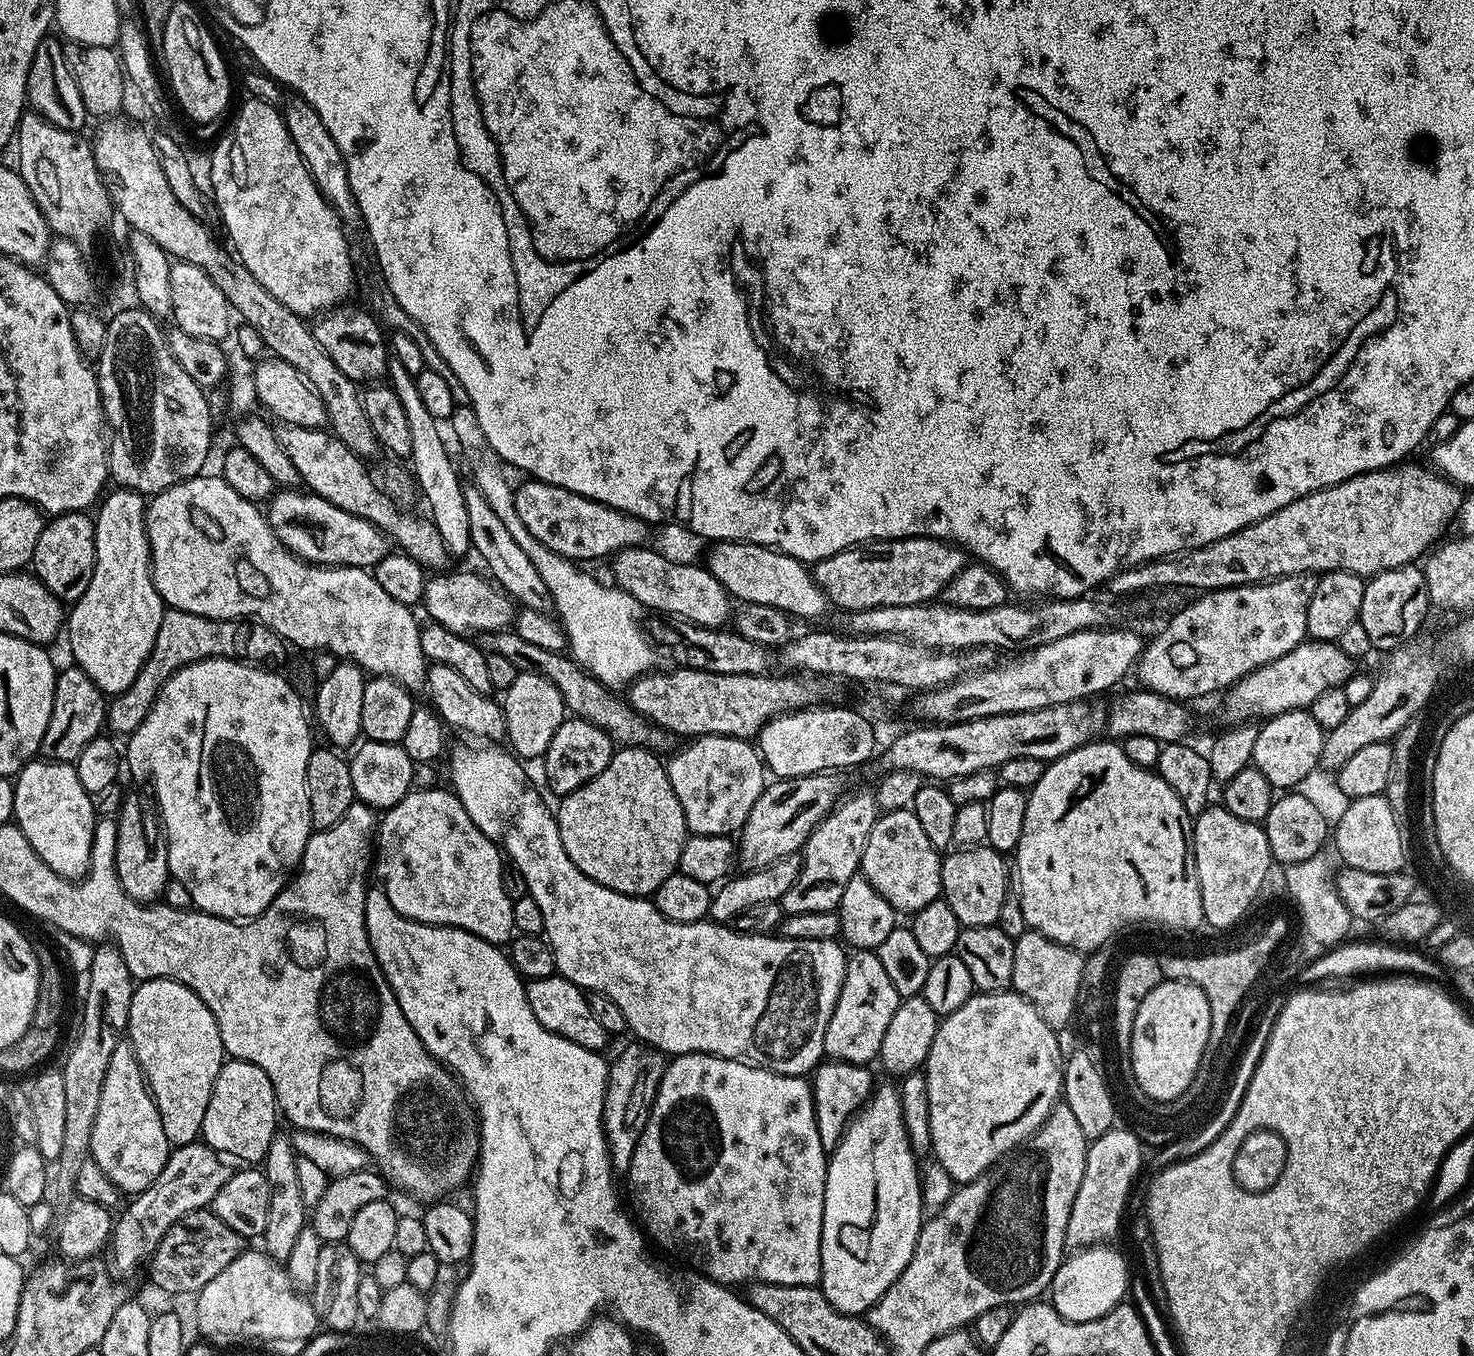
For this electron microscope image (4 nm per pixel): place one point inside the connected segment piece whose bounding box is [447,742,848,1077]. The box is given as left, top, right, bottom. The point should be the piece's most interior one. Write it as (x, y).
(704, 987)

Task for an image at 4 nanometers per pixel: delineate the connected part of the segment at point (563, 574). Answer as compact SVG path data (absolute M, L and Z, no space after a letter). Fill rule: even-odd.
M472 407L455 408L452 411L450 427L460 443L461 450L464 451L465 458L468 459L468 468L472 471L471 483L475 484L478 490L482 490L486 502L490 502L494 514L498 514L499 520L506 525L506 530L510 530L514 542L522 546L526 558L530 558L538 574L542 574L542 582L546 582L546 590L550 590L552 595L555 615L568 636L567 651L572 660L598 683L611 690L620 690L620 687L623 689L640 676L659 669L661 653L650 639L646 628L640 625L640 619L646 615L644 605L621 588L595 580L590 573L580 569L583 567L542 546L542 542L538 542L538 538L534 538L534 534L526 530L526 525L514 506L516 493L514 484L508 481L508 476L504 473L506 465L490 446L490 442L486 442L486 434L482 434L482 426L478 426L478 414L474 414Z

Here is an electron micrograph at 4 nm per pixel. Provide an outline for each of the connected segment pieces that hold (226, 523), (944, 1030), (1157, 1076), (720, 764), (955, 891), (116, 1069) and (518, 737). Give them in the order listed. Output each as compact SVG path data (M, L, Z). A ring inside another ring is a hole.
M208 475L191 476L189 480L178 482L164 492L155 493L147 501L144 510L146 534L148 535L150 555L152 555L152 581L168 608L186 610L190 614L205 616L211 620L250 620L258 624L265 624L269 630L277 632L280 639L289 645L297 644L300 648L325 648L326 651L333 652L341 661L351 661L372 676L389 676L391 680L397 680L409 690L416 690L419 684L421 687L425 683L426 661L422 654L422 642L420 641L421 625L416 624L416 616L412 613L415 611L409 605L394 602L394 598L390 598L390 594L386 594L386 590L382 590L382 586L378 586L375 575L367 568L342 568L326 564L309 564L307 560L301 560L290 549L282 547L274 530L268 525L267 515L261 509L259 512L256 509L259 507L253 501L242 498L242 494L238 494L238 490L234 490L234 486L226 483L223 475Z
M1015 990L1003 992L977 991L958 1010L954 1010L949 1016L943 1017L936 1025L934 1042L930 1046L928 1061L924 1063L923 1074L926 1078L926 1090L930 1098L930 1138L932 1139L931 1155L948 1173L957 1185L969 1184L974 1178L978 1178L992 1164L997 1164L1008 1152L1017 1151L1024 1141L1037 1135L1040 1127L1047 1122L1052 1115L1052 1109L1056 1107L1062 1096L1064 1087L1065 1053L1060 1053L1060 1040L1057 1029L1052 1028L1042 1018L1039 1010L1033 1006L1025 996L1019 996Z
M1161 980L1138 1006L1130 1031L1134 1078L1155 1102L1178 1099L1192 1084L1210 1038L1210 1002L1185 980Z
M698 736L685 744L688 745L681 752L667 757L666 767L670 786L674 786L678 802L682 802L682 814L689 833L693 836L732 836L739 833L746 818L750 818L750 810L754 810L754 802L758 802L766 787L766 765L757 745L733 736Z
M987 846L957 847L949 851L940 862L940 891L942 898L954 910L963 927L998 925L1002 898L1010 891L1010 864L1005 853L995 852Z
M121 1042L114 1050L114 1054L110 1054L110 1066L102 1082L102 1098L98 1098L98 1118L94 1118L90 1159L100 1167L104 1179L114 1182L114 1186L120 1189L121 1193L137 1194L146 1191L158 1178L166 1166L169 1153L170 1145L162 1130L162 1118L148 1090L144 1071L140 1069L140 1063L131 1044Z
M517 671L514 682L502 694L504 734L509 749L521 761L539 761L550 746L550 738L558 734L558 726L566 718L562 694L548 677L535 671Z

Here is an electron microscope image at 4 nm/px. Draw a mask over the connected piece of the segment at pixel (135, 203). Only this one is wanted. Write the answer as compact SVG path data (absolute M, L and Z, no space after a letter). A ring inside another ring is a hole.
M120 119L103 121L96 138L92 140L96 165L103 175L115 178L109 185L109 197L117 213L120 212L133 231L153 238L169 257L198 265L210 275L211 281L227 298L229 307L242 316L241 321L254 326L262 335L265 349L271 355L289 362L307 378L308 383L327 406L328 424L333 435L355 456L369 458L368 456L374 455L375 452L379 453L380 443L366 416L363 397L357 383L346 377L346 374L334 365L333 360L312 335L311 327L305 319L294 314L269 294L239 259L220 248L208 232L209 227L178 202L169 182L166 181L160 156L152 144L151 135L146 134L142 127Z

